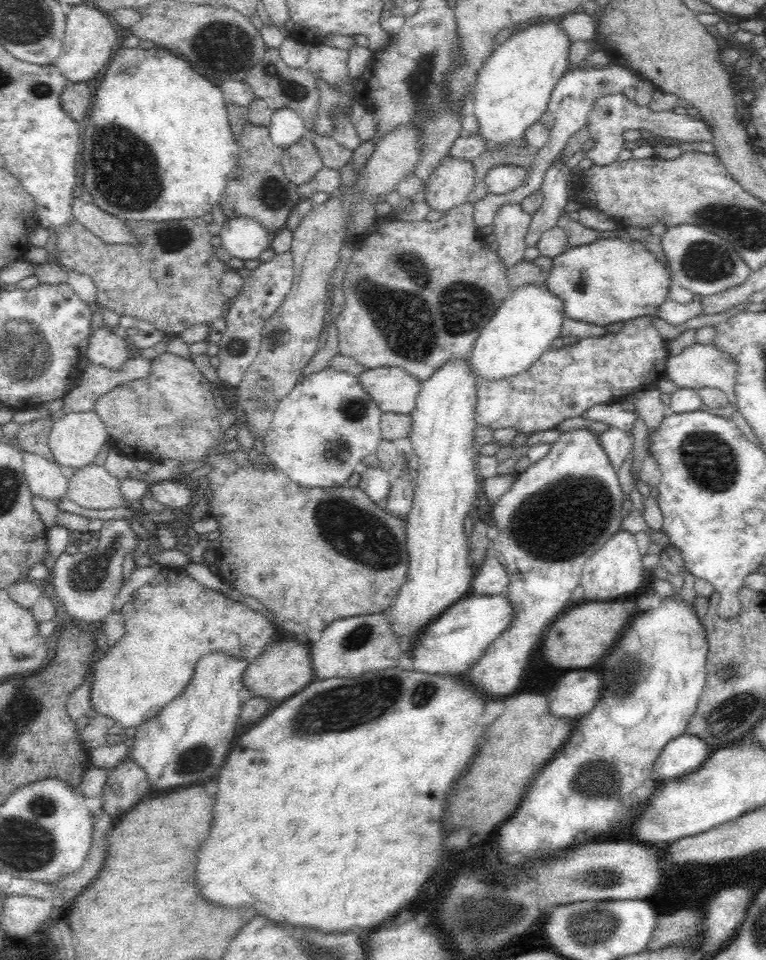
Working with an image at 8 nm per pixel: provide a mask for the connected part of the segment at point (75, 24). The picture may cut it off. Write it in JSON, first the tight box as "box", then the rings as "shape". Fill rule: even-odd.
{"box":[54,2,118,82],"shape":[[[88,2],[76,4],[72,8],[66,8],[66,34],[64,44],[58,60],[54,66],[64,74],[68,82],[86,82],[90,78],[96,78],[100,70],[110,66],[112,62],[112,50],[118,44],[118,30],[114,30],[112,22],[102,14],[102,10],[96,10]]]}

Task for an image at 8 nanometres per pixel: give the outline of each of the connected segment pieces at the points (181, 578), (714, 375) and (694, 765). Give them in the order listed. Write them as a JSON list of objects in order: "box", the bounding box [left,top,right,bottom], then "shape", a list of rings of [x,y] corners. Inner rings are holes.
[{"box":[90,568,282,728],"shape":[[[162,568],[146,586],[138,588],[122,608],[126,632],[102,660],[96,662],[90,684],[90,704],[96,714],[130,728],[158,716],[188,686],[196,660],[208,652],[224,652],[234,658],[252,660],[266,644],[282,632],[266,616],[250,610],[236,596],[222,596],[216,590],[190,580],[184,570]]]},{"box":[666,342,738,408],"shape":[[[712,342],[710,344],[692,344],[684,348],[680,354],[670,356],[666,364],[666,376],[678,384],[678,388],[718,388],[726,392],[730,398],[730,406],[736,408],[736,376],[738,376],[738,366],[732,356],[716,348]]]},{"box":[652,732,712,782],"shape":[[[686,732],[664,746],[654,764],[652,780],[664,778],[662,782],[666,782],[680,776],[688,776],[696,772],[710,758],[710,754],[712,750],[708,748],[708,742]]]}]

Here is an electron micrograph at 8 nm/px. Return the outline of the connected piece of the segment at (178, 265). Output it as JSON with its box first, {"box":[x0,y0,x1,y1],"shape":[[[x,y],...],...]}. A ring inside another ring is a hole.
{"box":[52,218,230,336],"shape":[[[204,218],[132,224],[136,246],[106,244],[78,220],[70,226],[56,226],[52,228],[58,244],[54,260],[64,270],[90,276],[98,288],[100,306],[120,316],[148,320],[166,336],[182,334],[194,324],[210,324],[216,318],[224,318],[230,300],[220,292],[220,282],[228,270],[220,260],[220,250],[212,244]]]}

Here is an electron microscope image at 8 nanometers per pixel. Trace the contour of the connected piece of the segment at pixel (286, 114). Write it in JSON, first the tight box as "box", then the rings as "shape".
{"box":[268,108,308,150],"shape":[[[290,108],[276,110],[272,114],[272,122],[270,122],[268,130],[270,130],[270,138],[278,150],[288,150],[288,148],[300,144],[304,140],[304,134],[308,132],[304,120],[298,116],[298,112],[294,112]]]}

